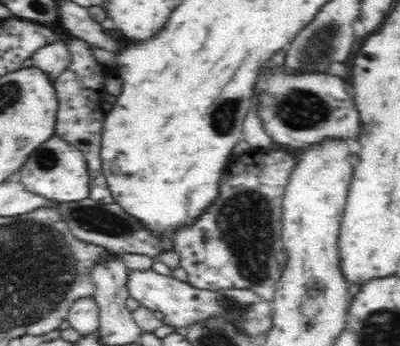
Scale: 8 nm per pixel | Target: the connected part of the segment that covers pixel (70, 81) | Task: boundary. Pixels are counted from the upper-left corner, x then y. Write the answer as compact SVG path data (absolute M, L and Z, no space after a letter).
M78 39L69 43L68 49L71 56L69 67L54 83L55 98L58 102L55 134L62 137L67 143L73 144L85 156L89 174L89 198L98 204L110 204L113 203L113 198L101 169L100 158L103 113L97 107L91 109L93 103L91 103L91 99L87 99L91 89L103 89L106 71L99 61L91 56L91 52L85 44L85 41Z

